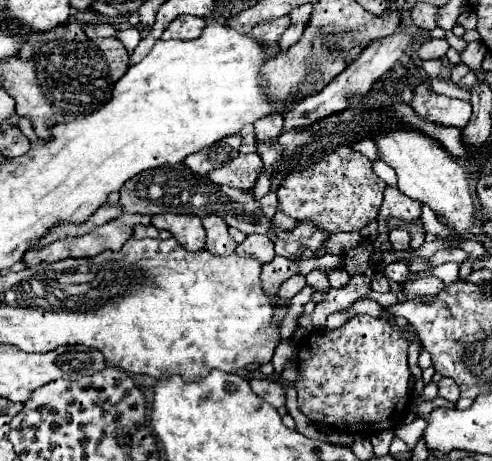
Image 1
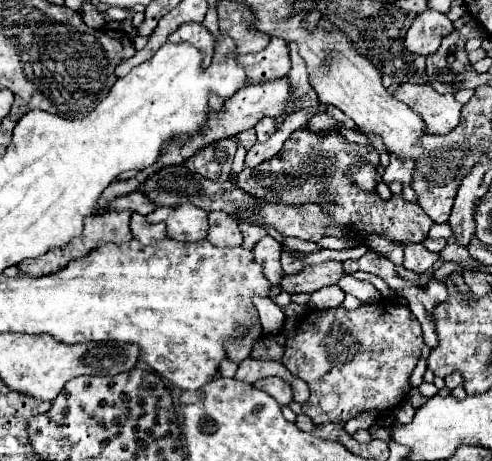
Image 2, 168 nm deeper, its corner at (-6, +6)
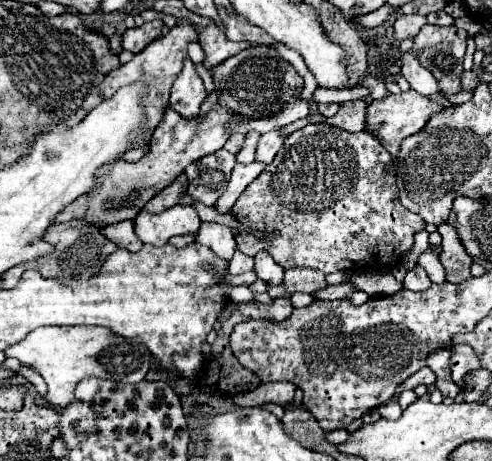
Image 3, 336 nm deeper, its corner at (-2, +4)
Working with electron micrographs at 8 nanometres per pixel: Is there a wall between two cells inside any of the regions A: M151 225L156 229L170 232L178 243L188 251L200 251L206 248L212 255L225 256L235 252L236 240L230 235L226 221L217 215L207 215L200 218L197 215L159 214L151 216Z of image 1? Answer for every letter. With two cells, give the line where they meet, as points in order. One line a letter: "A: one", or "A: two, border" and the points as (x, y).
A: two, border (202, 218), (205, 232), (205, 247)

